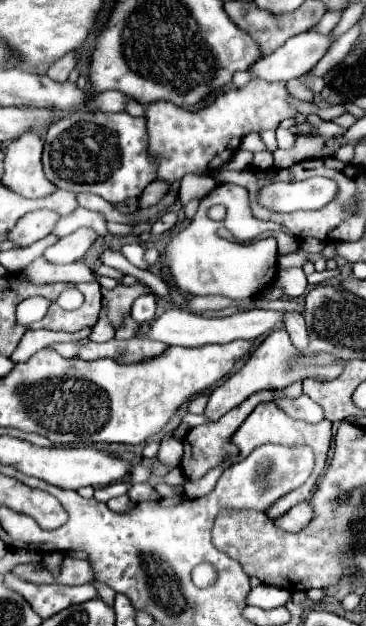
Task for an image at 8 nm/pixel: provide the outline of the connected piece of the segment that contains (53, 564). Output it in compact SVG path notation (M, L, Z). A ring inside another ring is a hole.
M47 553L47 555L43 557L43 565L45 565L51 573L57 573L57 571L59 571L61 561L63 561L63 555L61 555L61 553Z

